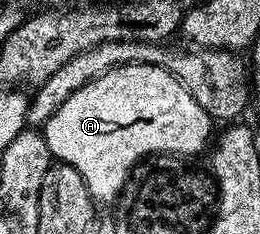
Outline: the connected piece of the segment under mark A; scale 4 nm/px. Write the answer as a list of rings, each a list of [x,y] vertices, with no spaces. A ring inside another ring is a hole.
[[[124,64],[118,68],[107,70],[102,76],[95,78],[87,86],[75,90],[75,94],[71,94],[71,98],[67,98],[67,102],[63,102],[63,106],[59,106],[59,110],[55,110],[55,114],[51,114],[51,118],[43,126],[43,135],[49,147],[50,157],[62,164],[70,164],[81,175],[81,181],[87,186],[89,193],[93,195],[94,201],[102,202],[101,200],[116,201],[120,197],[125,190],[125,185],[128,183],[133,169],[144,158],[149,158],[156,154],[187,156],[187,154],[195,152],[202,151],[201,153],[204,153],[211,137],[214,135],[213,127],[215,127],[213,117],[207,114],[207,110],[203,110],[203,106],[199,106],[199,102],[195,102],[195,98],[191,98],[191,94],[187,94],[185,87],[167,69],[160,68],[154,64]]]

